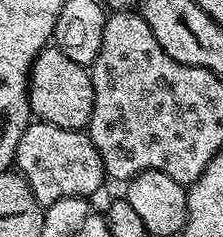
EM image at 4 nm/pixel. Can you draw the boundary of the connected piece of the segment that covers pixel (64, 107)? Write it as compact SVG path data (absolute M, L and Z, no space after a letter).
M55 45L38 53L28 74L28 110L39 122L58 125L62 129L84 131L94 109L94 89L89 68L78 61L70 61Z

